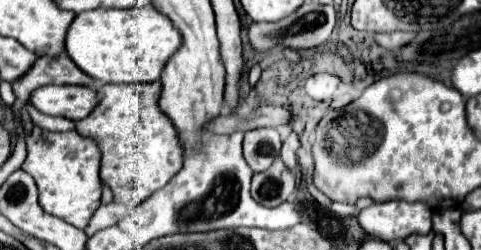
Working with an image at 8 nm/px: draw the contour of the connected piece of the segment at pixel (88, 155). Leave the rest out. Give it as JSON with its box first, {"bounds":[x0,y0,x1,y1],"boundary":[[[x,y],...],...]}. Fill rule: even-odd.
{"bounds":[23,126,101,228],"boundary":[[[39,126],[27,136],[27,158],[23,170],[29,172],[39,188],[41,208],[77,228],[85,228],[101,204],[101,180],[99,180],[101,152],[95,140],[71,132],[45,132]]]}

